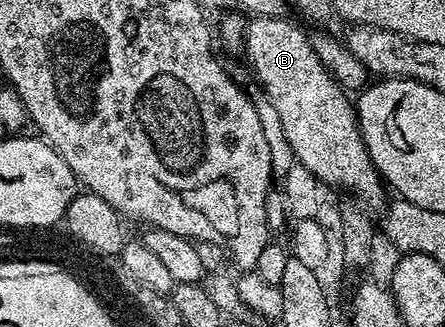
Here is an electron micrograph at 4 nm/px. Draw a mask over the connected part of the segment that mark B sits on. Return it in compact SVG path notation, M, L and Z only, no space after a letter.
M253 17L246 24L243 53L249 56L253 64L251 73L257 76L256 84L264 90L266 99L279 111L282 120L283 135L296 157L296 164L302 165L313 176L334 190L343 189L346 194L357 194L372 202L383 190L381 174L378 173L373 160L361 138L361 126L357 124L357 111L352 100L347 98L346 90L338 85L336 79L323 67L315 55L307 33L297 25L292 25L285 17Z

